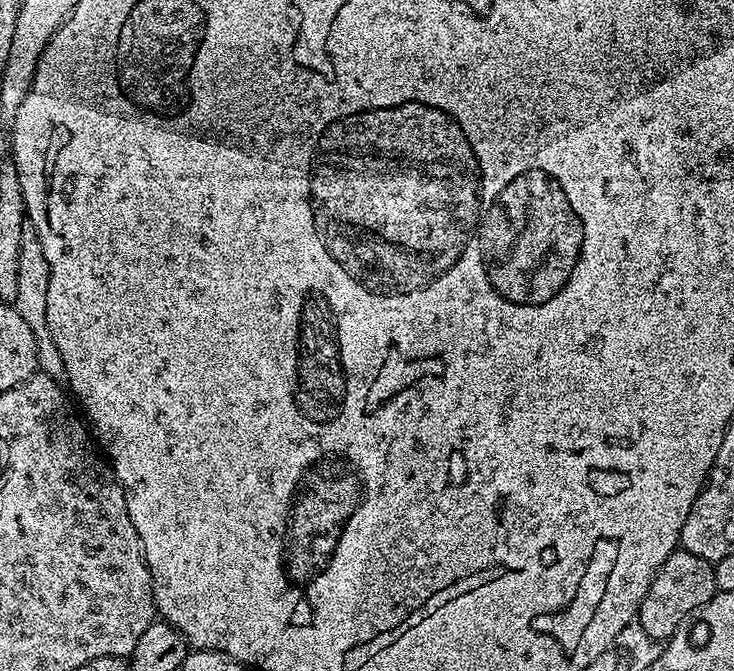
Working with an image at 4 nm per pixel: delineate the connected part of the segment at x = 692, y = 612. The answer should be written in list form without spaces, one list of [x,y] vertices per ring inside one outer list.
[[[677,550],[662,562],[654,582],[650,582],[650,590],[646,590],[646,598],[638,613],[638,621],[642,628],[654,638],[666,642],[680,628],[685,627],[687,616],[695,617],[716,597],[713,561],[698,558],[698,554],[690,554]]]

